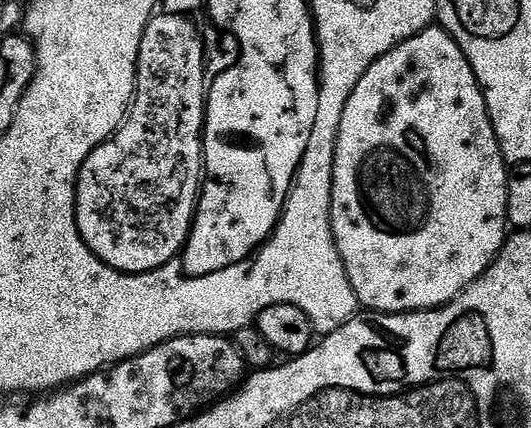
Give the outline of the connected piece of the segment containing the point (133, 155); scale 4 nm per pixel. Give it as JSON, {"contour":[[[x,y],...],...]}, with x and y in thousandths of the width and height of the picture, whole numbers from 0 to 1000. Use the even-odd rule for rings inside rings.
{"contour":[[[330,40],[296,44],[273,86],[266,147],[254,157],[254,259],[235,273],[232,301],[211,301],[186,334],[186,348],[179,348],[179,367],[160,386],[156,423],[149,442],[149,535],[153,554],[160,554],[164,572],[175,575],[175,600],[190,610],[202,629],[250,629],[250,638],[269,638],[273,629],[303,624],[315,610],[330,610],[330,572],[348,572],[348,516],[363,498],[367,465],[379,465],[379,418],[386,418],[386,334],[379,306],[386,301],[386,245],[379,241],[379,138],[375,138],[375,100],[363,82],[363,68]]]}

